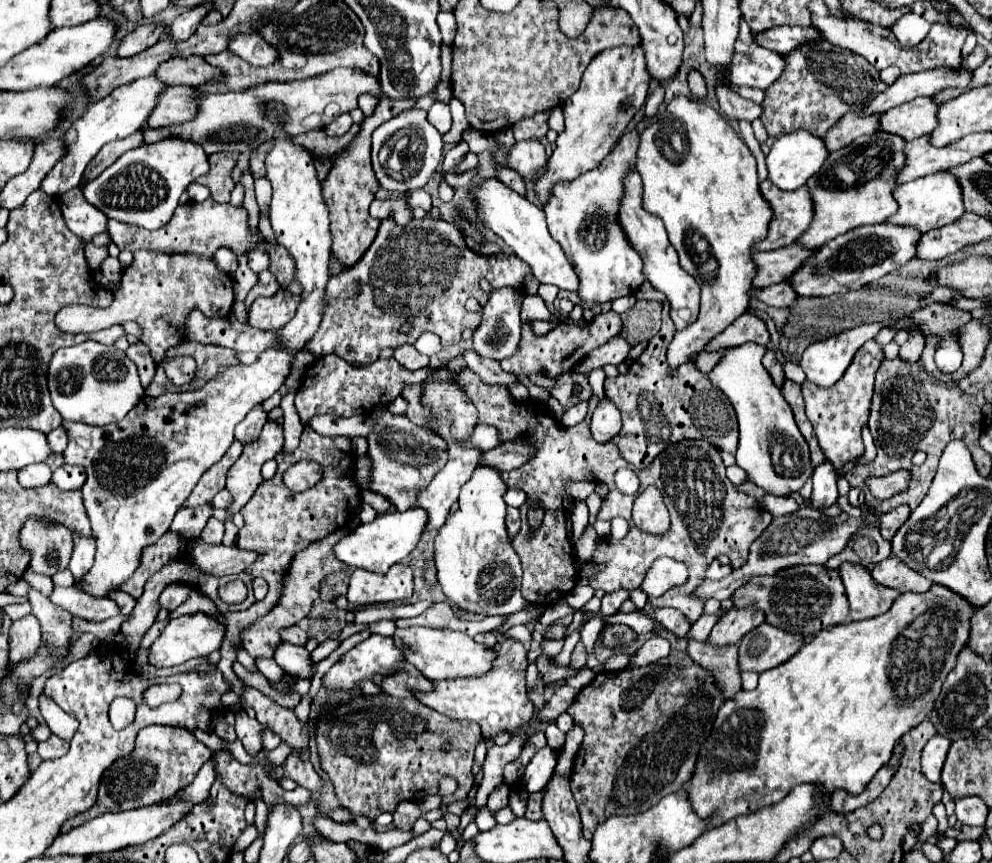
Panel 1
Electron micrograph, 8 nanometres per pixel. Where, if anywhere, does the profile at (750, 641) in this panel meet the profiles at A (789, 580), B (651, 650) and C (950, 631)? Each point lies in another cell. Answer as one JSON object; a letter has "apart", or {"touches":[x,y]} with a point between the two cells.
{"A":{"touches":[785,630]},"B":"apart","C":{"touches":[785,661]}}

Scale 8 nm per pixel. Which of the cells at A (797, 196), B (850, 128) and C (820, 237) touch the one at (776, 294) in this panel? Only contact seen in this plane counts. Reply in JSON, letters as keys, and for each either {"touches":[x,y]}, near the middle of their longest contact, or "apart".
{"A":"apart","B":"apart","C":"apart"}

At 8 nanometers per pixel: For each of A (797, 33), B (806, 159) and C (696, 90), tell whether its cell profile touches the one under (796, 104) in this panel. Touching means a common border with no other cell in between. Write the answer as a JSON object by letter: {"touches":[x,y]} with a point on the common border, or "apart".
{"A":{"touches":[800,45]},"B":{"touches":[798,130]},"C":"apart"}

